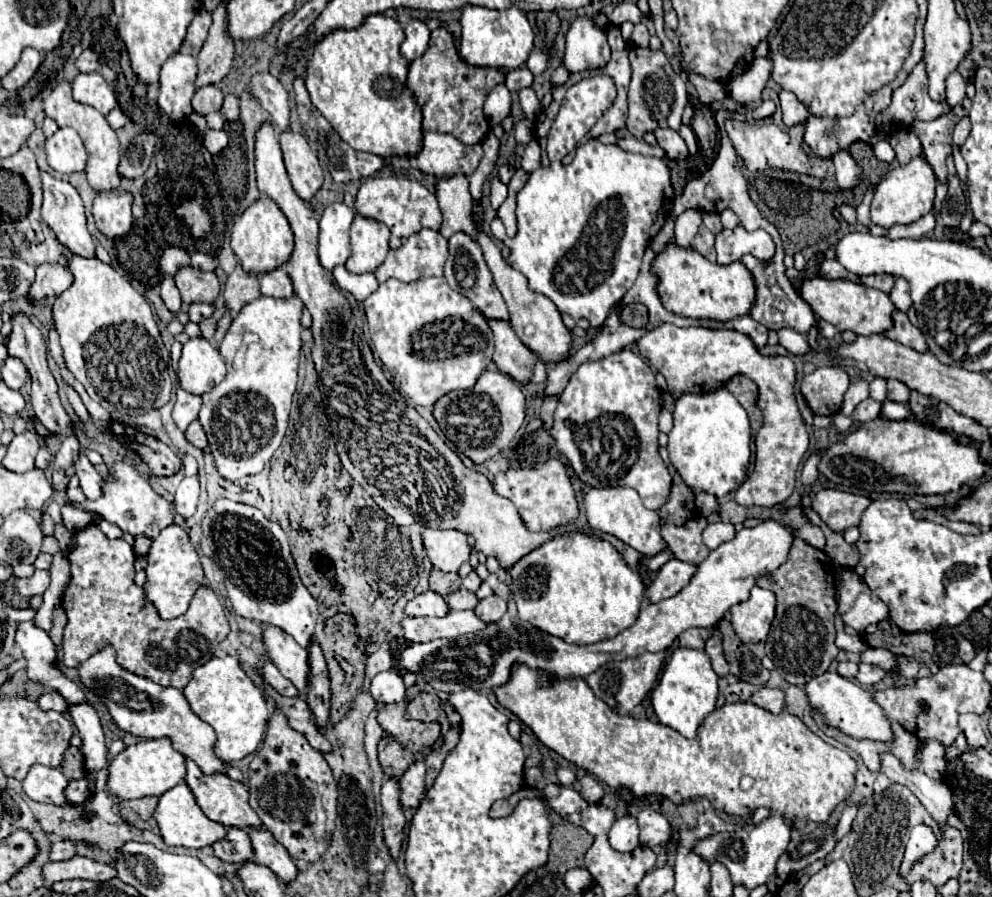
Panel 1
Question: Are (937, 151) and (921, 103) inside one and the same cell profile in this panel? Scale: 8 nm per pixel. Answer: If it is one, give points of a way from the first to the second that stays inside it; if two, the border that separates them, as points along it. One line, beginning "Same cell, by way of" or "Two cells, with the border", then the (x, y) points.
Two cells, with the border (910, 127), (910, 124), (915, 119), (930, 121), (941, 118), (949, 114), (952, 111), (952, 107)

